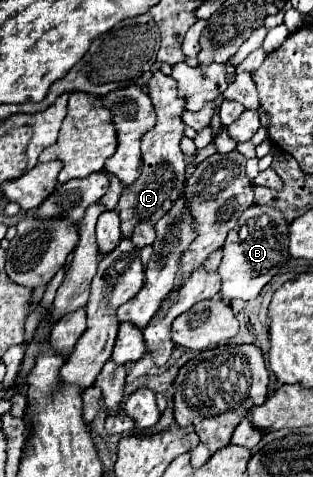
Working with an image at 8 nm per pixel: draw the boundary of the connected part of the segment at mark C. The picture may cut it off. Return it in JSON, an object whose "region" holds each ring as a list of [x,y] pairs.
{"region":[[[157,70],[153,78],[147,82],[147,88],[149,88],[149,98],[155,106],[157,124],[151,130],[147,130],[141,138],[143,172],[133,184],[123,186],[123,192],[117,204],[123,238],[127,238],[127,234],[135,228],[135,224],[157,222],[161,216],[167,214],[167,210],[175,204],[175,200],[183,192],[185,170],[187,170],[185,156],[179,148],[179,140],[183,138],[183,130],[185,130],[185,122],[181,120],[181,114],[185,112],[185,100],[179,98],[177,94],[177,82],[171,76]]]}

